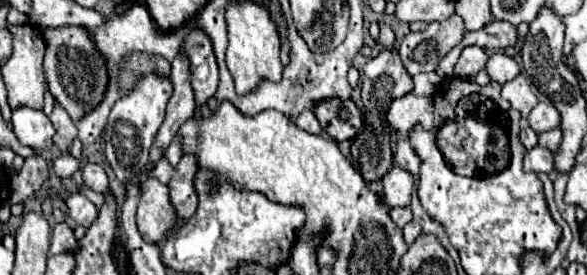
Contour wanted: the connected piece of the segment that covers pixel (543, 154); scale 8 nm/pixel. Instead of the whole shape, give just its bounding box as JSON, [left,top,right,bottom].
[523,148,553,174]

